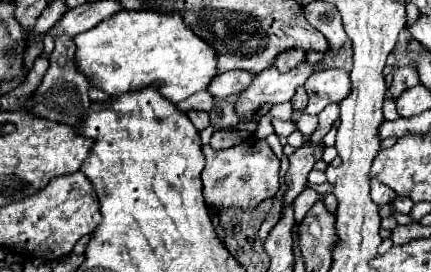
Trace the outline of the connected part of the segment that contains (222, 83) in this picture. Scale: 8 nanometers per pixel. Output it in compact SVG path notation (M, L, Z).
M231 70L231 72L223 72L219 76L215 76L211 80L211 84L207 86L207 92L215 98L215 100L223 100L227 96L235 96L241 90L245 90L245 86L253 80L253 74L245 72L245 70Z

